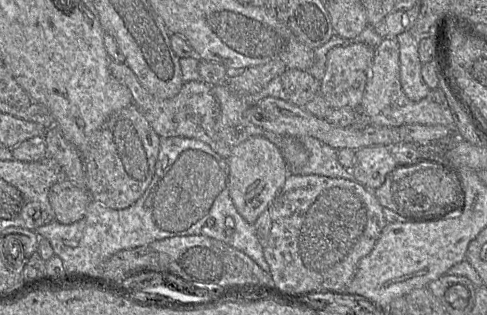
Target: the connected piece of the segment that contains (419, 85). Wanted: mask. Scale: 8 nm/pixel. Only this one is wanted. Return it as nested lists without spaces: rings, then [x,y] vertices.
[[[409,32],[399,34],[396,39],[399,46],[402,90],[410,100],[418,102],[431,91],[421,76],[422,63],[418,55],[419,41]]]

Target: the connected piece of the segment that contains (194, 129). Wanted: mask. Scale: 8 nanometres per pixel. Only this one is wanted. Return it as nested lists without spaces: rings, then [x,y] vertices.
[[[111,60],[111,74],[125,85],[132,94],[133,103],[150,123],[160,137],[186,137],[208,144],[216,153],[225,159],[231,154],[231,147],[218,137],[215,130],[220,114],[220,106],[213,95],[211,86],[201,80],[186,82],[180,92],[173,98],[160,99],[150,94],[139,82],[134,72],[125,64]]]

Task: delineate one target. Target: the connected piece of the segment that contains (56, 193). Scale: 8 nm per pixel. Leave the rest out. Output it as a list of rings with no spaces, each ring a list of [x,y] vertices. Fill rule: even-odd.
[[[62,178],[49,190],[49,202],[55,213],[55,220],[61,224],[72,224],[81,220],[91,197],[86,190]]]

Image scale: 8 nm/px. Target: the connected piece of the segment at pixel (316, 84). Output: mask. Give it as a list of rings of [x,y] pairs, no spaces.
[[[286,69],[280,76],[288,101],[304,107],[320,90],[320,81],[307,71]]]

